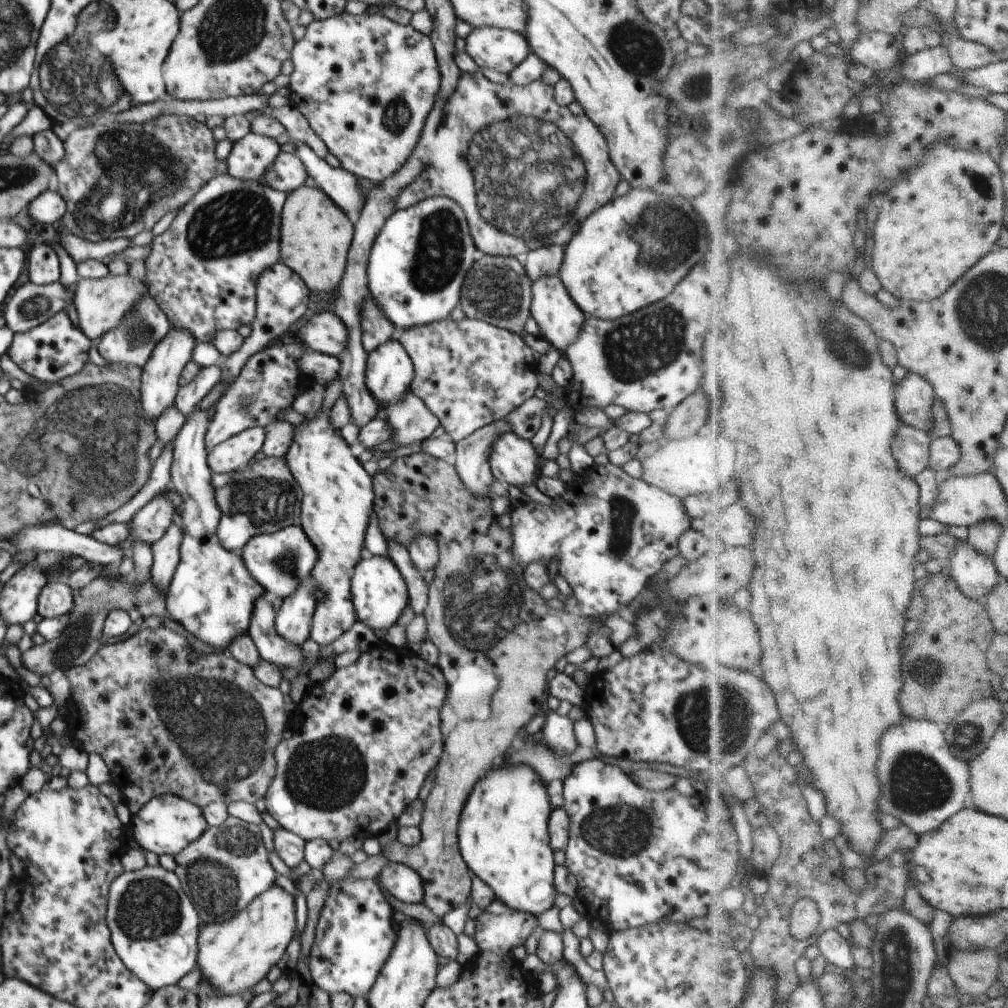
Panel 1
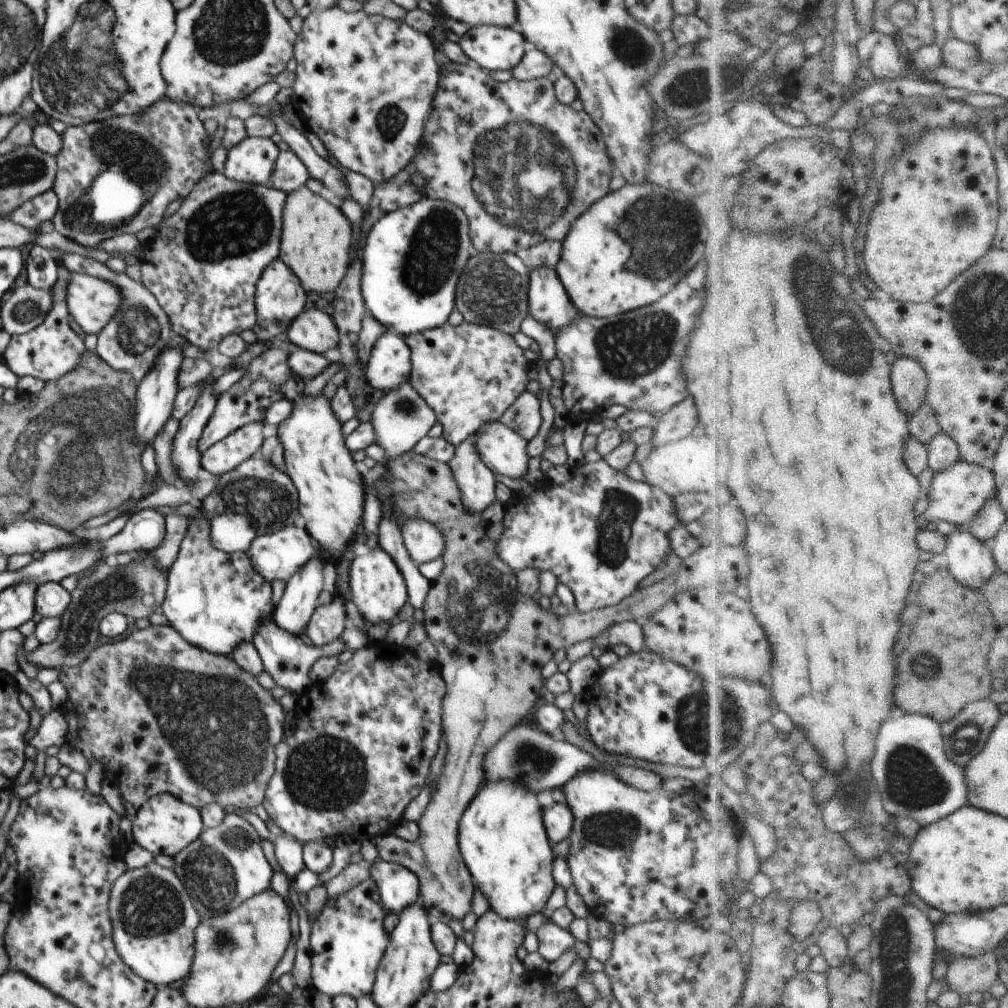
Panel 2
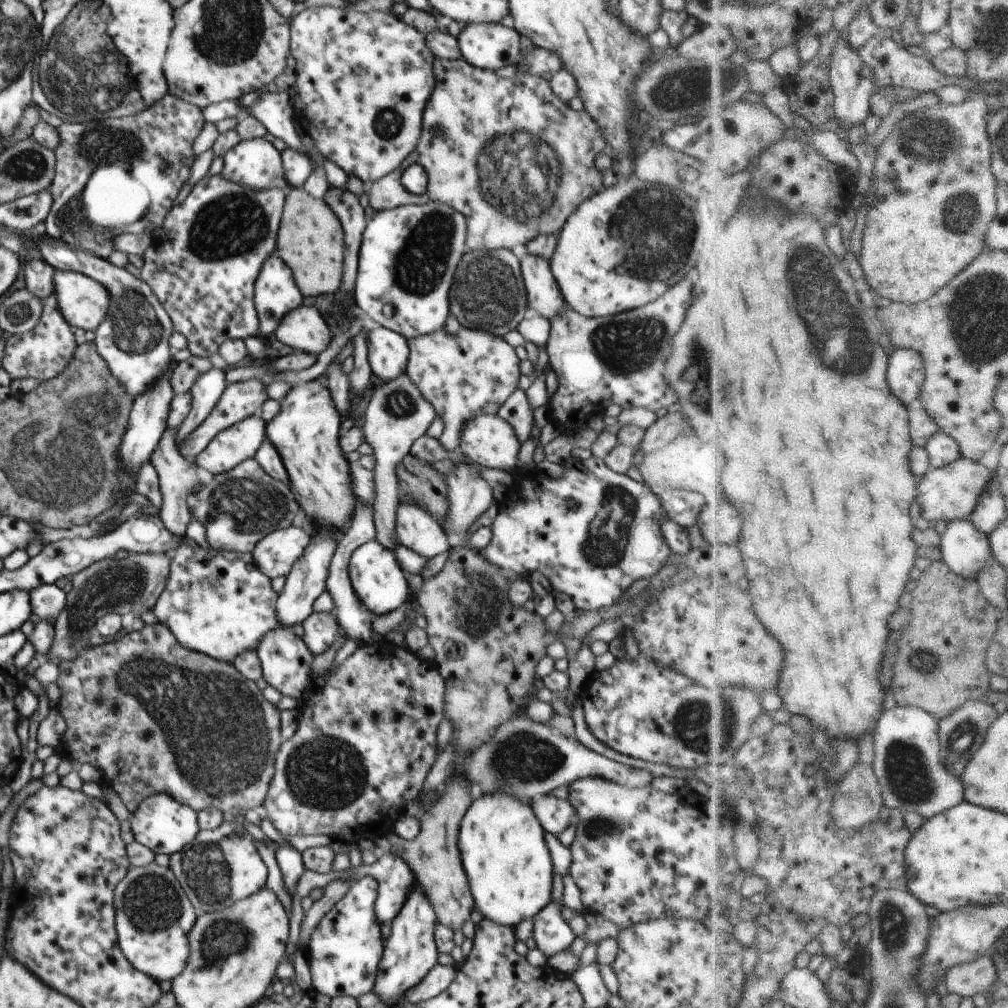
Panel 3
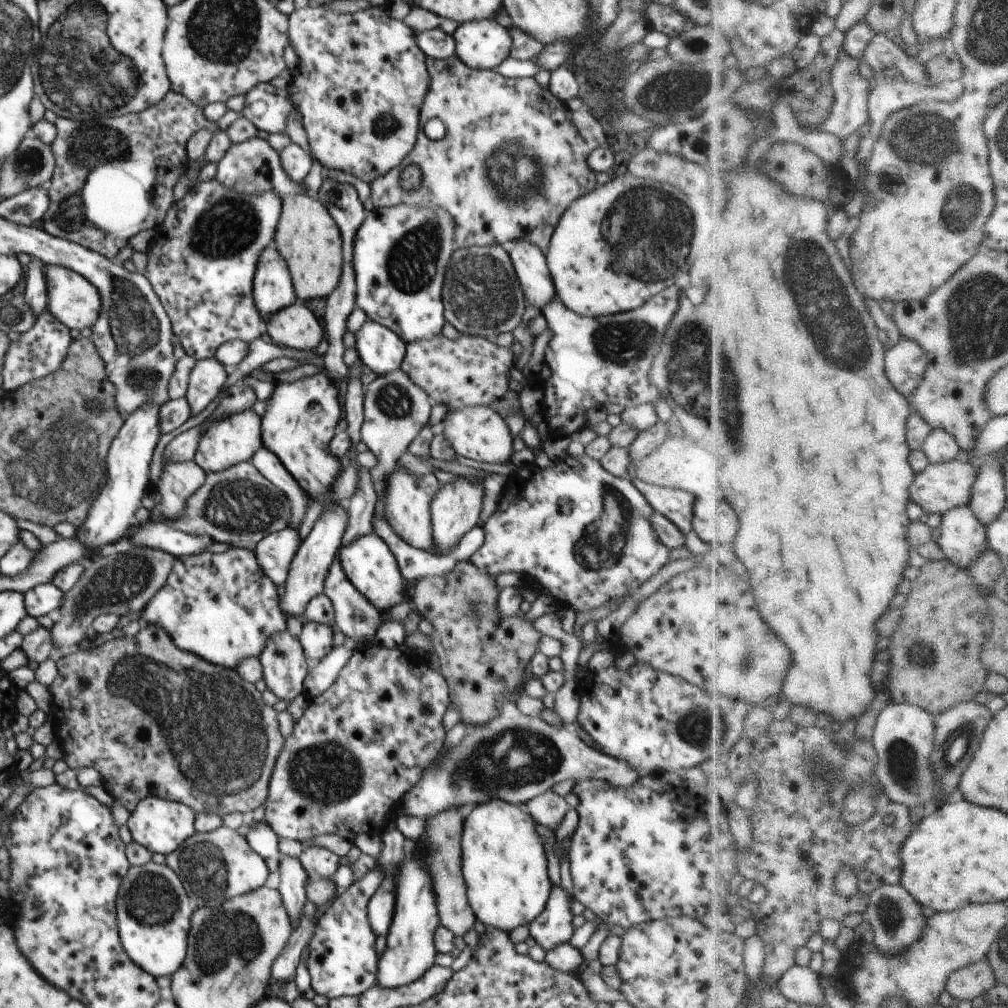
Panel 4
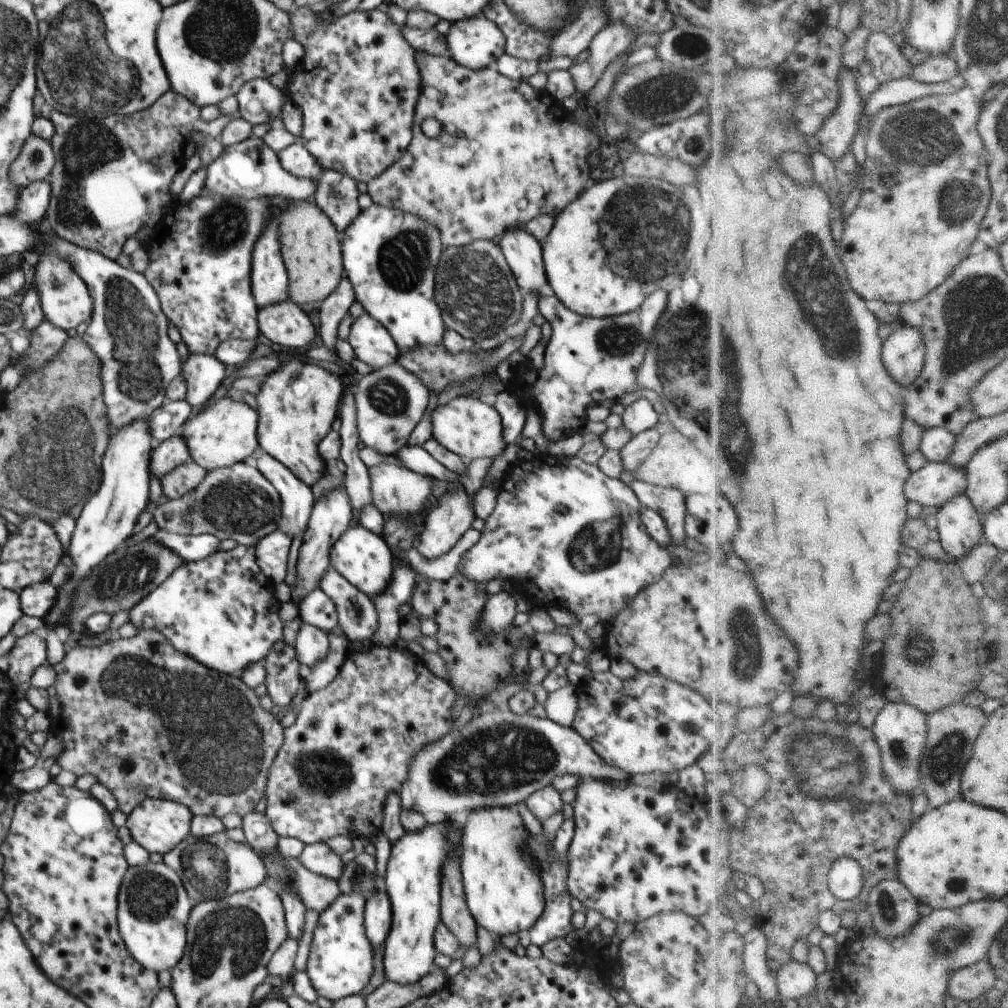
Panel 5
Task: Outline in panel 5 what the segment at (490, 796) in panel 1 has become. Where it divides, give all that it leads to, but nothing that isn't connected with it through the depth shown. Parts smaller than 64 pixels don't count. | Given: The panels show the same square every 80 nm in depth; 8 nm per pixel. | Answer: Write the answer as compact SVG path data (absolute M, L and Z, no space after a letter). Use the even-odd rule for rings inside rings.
M490 807L473 810L468 816L461 836L461 873L467 907L477 926L486 928L494 938L522 932L541 917L545 907L544 885L539 864L527 851L529 831L518 812L507 807Z

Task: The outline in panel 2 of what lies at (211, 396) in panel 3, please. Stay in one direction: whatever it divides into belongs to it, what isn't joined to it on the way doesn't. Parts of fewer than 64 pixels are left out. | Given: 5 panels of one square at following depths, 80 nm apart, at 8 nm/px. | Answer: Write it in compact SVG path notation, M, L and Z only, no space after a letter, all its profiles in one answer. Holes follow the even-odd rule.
M206 380L201 384L201 395L194 408L179 420L179 429L172 443L173 467L181 479L180 486L194 484L198 481L201 465L201 452L198 448L199 438L214 412L217 398L212 386L216 380Z

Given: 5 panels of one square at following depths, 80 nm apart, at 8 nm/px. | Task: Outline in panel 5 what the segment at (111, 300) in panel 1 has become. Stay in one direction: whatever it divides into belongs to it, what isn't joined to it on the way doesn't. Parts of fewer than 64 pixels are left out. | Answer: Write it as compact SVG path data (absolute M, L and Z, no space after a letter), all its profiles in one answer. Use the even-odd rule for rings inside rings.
M36 255L36 272L34 272L34 285L40 297L41 307L45 319L65 331L76 328L82 322L89 323L93 313L93 298L90 296L87 284L78 276L73 266L53 255Z

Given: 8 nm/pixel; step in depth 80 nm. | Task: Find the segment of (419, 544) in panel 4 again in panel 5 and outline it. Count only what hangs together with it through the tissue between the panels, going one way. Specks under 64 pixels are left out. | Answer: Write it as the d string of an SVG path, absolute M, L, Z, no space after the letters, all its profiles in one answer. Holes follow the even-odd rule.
M383 462L369 468L373 505L383 514L384 518L403 517L416 519L433 495L434 479L407 468Z

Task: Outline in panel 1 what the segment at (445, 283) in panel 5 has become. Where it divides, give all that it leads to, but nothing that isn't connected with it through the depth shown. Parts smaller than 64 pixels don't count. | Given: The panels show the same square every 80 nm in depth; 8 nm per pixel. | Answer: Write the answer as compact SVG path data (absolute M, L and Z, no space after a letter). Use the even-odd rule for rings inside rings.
M484 255L482 258L476 259L465 276L459 303L466 317L480 319L520 335L520 332L525 329L526 319L531 316L531 283L524 266L516 257Z

